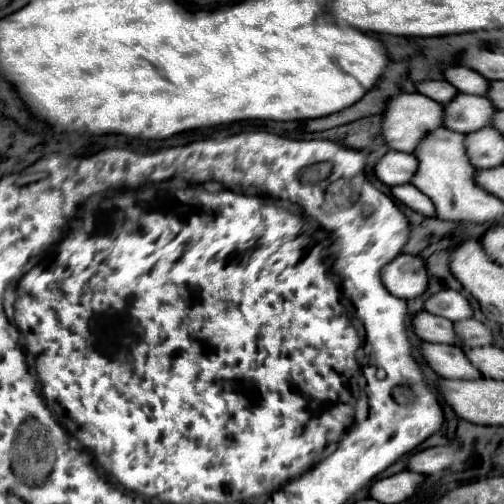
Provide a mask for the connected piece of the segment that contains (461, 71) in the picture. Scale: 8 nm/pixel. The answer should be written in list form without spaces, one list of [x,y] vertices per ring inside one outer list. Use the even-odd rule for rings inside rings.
[[[451,66],[445,70],[445,80],[451,82],[459,92],[463,94],[479,94],[485,96],[489,90],[489,84],[485,76],[479,76],[479,72],[467,68],[467,66]]]

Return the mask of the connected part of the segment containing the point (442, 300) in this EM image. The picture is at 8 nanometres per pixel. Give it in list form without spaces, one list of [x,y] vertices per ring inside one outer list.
[[[441,290],[439,294],[433,294],[425,302],[425,310],[435,316],[445,316],[451,322],[459,322],[473,316],[473,308],[469,300],[457,290]]]

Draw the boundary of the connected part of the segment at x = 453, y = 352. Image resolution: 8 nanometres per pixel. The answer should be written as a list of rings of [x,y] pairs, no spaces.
[[[423,344],[423,356],[427,364],[443,378],[451,380],[477,380],[483,374],[467,360],[465,352],[459,346],[445,344]]]

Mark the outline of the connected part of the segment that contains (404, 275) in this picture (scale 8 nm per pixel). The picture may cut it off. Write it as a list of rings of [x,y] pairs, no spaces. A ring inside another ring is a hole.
[[[399,254],[381,272],[385,288],[403,300],[419,298],[429,284],[425,260],[411,254]]]

